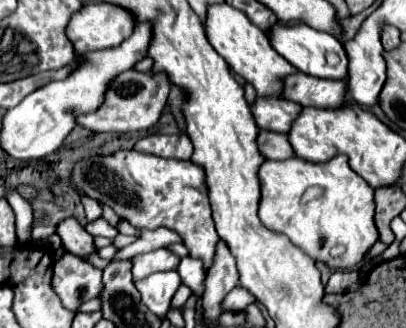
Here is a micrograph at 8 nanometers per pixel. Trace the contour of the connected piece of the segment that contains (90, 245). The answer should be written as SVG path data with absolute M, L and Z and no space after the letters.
M64 218L62 222L58 222L56 226L56 234L60 236L62 240L62 246L76 254L76 256L86 256L86 254L92 254L96 252L94 248L94 240L92 236L84 230L84 226L76 220L76 218Z

